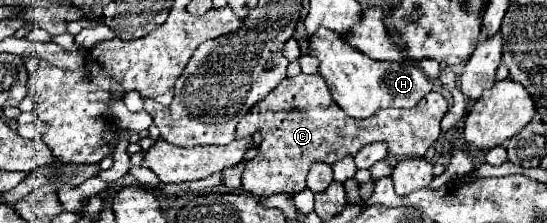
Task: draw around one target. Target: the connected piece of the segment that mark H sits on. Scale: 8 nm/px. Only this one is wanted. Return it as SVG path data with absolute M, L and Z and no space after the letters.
M318 29L316 35L308 41L308 49L310 55L314 55L320 61L320 75L326 79L334 101L344 109L346 115L354 119L372 117L378 109L384 107L418 105L424 99L424 95L428 95L434 89L434 83L412 61L374 61L358 49L352 49L352 45L348 45L330 29Z

